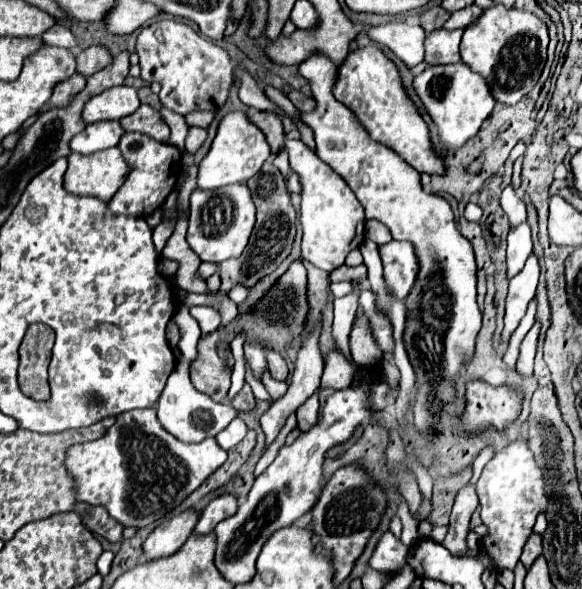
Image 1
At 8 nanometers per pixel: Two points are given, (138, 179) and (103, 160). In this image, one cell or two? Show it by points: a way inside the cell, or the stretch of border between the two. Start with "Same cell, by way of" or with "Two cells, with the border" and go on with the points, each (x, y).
Two cells, with the border (108, 204), (130, 174), (130, 166), (126, 163), (118, 146)

